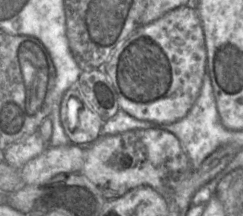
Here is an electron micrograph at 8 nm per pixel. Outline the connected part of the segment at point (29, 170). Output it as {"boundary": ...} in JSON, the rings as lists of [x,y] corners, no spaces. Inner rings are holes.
{"boundary":[[[73,143],[59,147],[49,146],[20,169],[22,184],[36,185],[59,174],[80,173],[86,154],[84,146]]]}

